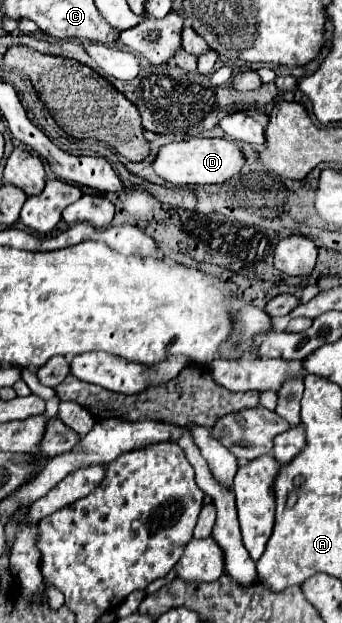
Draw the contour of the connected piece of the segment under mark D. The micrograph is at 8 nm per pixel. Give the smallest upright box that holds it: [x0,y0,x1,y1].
[152,137,244,185]

